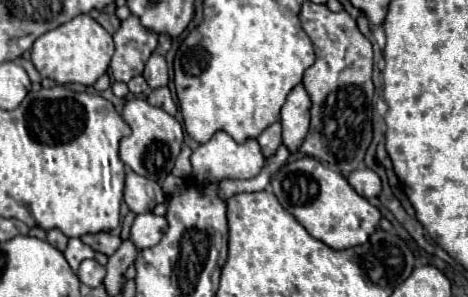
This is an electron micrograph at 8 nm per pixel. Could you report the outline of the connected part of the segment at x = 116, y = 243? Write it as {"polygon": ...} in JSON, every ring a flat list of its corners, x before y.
{"polygon":[[101,232,101,234,86,234,81,240,91,246,96,252,105,252,106,256,111,256,121,245,122,240,110,232]]}

